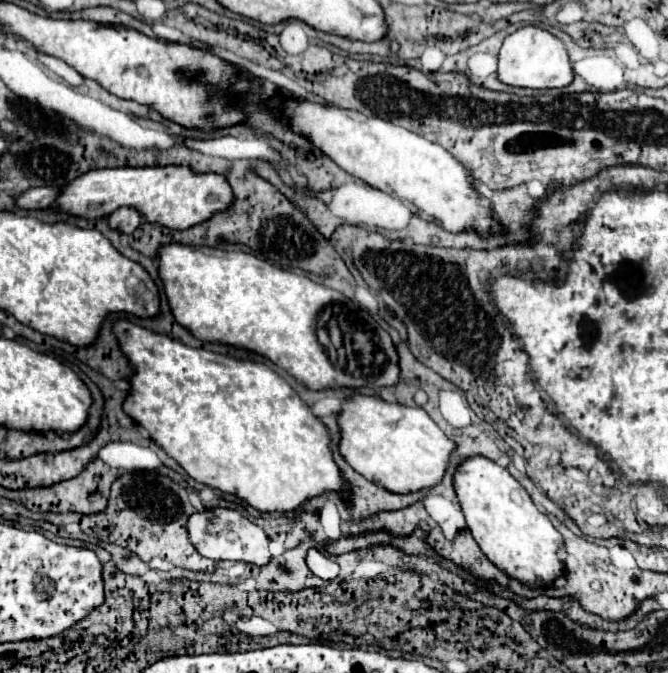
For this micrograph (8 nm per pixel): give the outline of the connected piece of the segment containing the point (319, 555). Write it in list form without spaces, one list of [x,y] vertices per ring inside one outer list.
[[[311,548],[311,550],[307,552],[305,562],[307,562],[309,570],[311,570],[315,576],[323,578],[323,580],[333,580],[333,578],[337,578],[337,574],[339,574],[337,562],[335,562],[331,556],[327,556],[327,554],[323,554],[321,550],[317,550],[317,548]]]

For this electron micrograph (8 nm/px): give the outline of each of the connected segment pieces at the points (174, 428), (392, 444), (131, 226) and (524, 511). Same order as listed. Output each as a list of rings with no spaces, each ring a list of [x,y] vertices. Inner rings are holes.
[[[119,318],[113,322],[113,334],[117,338],[117,344],[121,348],[121,352],[125,354],[125,358],[129,360],[129,368],[133,370],[131,374],[131,388],[129,388],[129,394],[123,402],[123,410],[137,422],[141,424],[151,440],[161,446],[191,478],[195,478],[197,482],[205,484],[205,486],[211,486],[211,488],[219,488],[227,494],[235,494],[237,498],[245,500],[247,504],[251,504],[253,508],[261,510],[261,512],[289,512],[289,510],[295,510],[297,506],[301,506],[307,498],[311,496],[319,496],[327,490],[337,490],[341,492],[343,496],[349,494],[349,488],[347,484],[343,484],[341,480],[341,472],[339,468],[335,466],[333,462],[333,456],[331,456],[331,448],[329,448],[329,434],[327,434],[327,428],[321,424],[321,420],[317,416],[311,414],[309,406],[297,396],[297,392],[279,376],[275,374],[267,364],[263,362],[255,362],[255,360],[247,360],[247,358],[233,358],[229,354],[217,354],[217,352],[209,352],[209,350],[203,350],[203,348],[191,348],[191,346],[185,346],[183,342],[177,342],[165,334],[157,334],[157,332],[151,332],[143,326],[137,326],[125,318]]]
[[[355,392],[343,402],[337,424],[341,430],[339,452],[347,464],[367,480],[397,494],[407,494],[439,484],[449,454],[455,448],[455,444],[441,432],[441,428],[423,408],[385,402],[377,396]]]
[[[123,206],[123,208],[115,210],[107,220],[109,220],[109,226],[111,228],[115,228],[119,232],[125,232],[125,234],[131,234],[131,232],[137,230],[137,226],[141,224],[143,218],[141,218],[139,210],[129,208],[129,206]]]
[[[485,456],[465,458],[453,474],[453,488],[469,532],[495,566],[533,588],[541,588],[563,576],[563,562],[557,558],[557,548],[563,546],[561,534],[553,528],[547,514],[535,508],[525,488],[507,468]]]

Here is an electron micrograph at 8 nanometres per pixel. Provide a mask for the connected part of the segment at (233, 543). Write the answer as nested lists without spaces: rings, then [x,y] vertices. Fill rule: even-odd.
[[[205,508],[203,512],[191,514],[187,520],[187,532],[195,550],[211,560],[243,560],[257,566],[265,566],[271,558],[269,540],[263,528],[249,522],[245,516],[239,514],[239,510],[233,508]]]

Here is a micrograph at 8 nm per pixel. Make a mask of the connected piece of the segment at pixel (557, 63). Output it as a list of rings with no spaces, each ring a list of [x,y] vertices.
[[[523,26],[505,38],[499,52],[497,74],[503,84],[523,88],[563,88],[569,86],[575,78],[565,44],[539,26]]]

